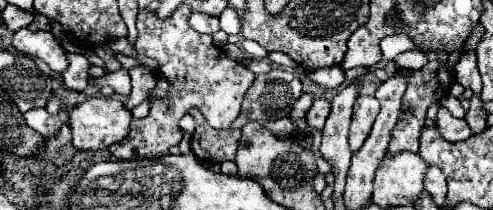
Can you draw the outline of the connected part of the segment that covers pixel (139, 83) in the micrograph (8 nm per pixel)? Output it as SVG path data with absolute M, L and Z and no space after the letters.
M145 65L136 66L129 70L131 77L131 83L133 83L133 89L131 89L131 95L129 95L129 101L125 103L127 109L133 109L137 107L141 101L149 99L149 95L153 93L153 89L157 87L157 79L155 74L149 70Z

